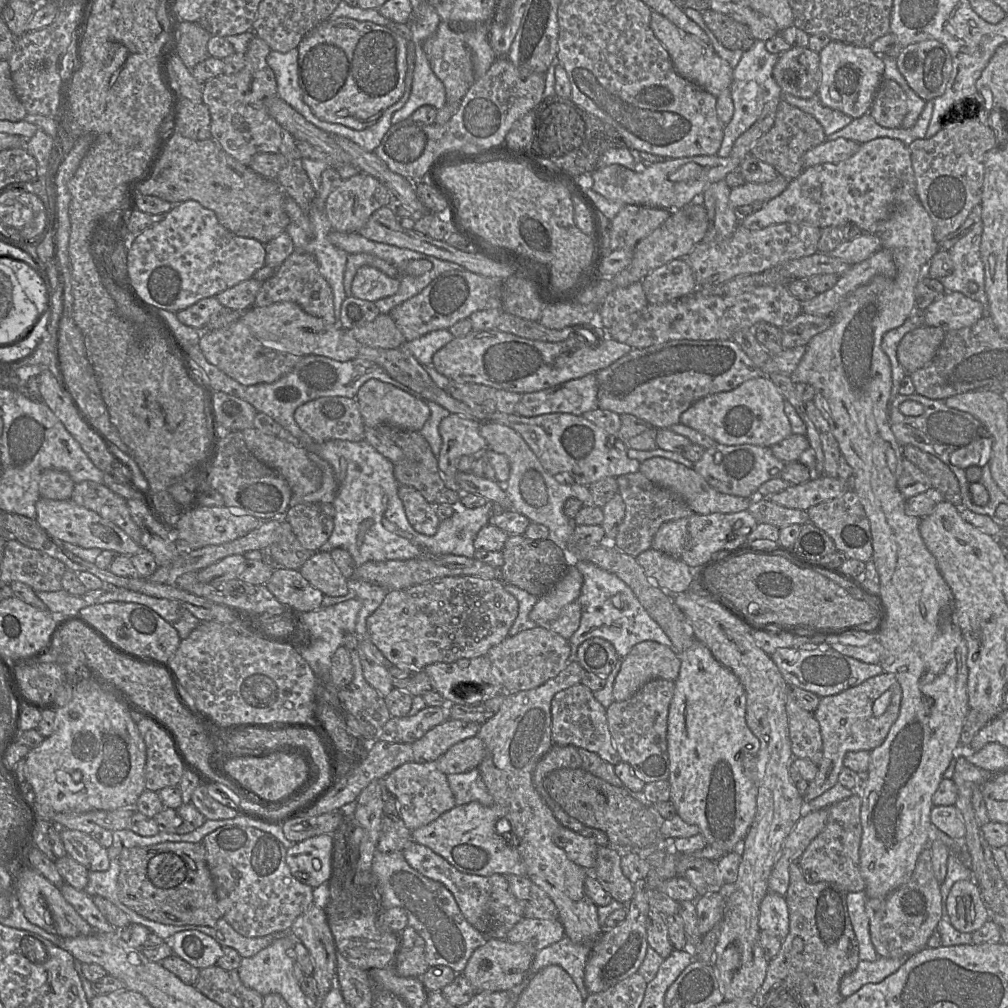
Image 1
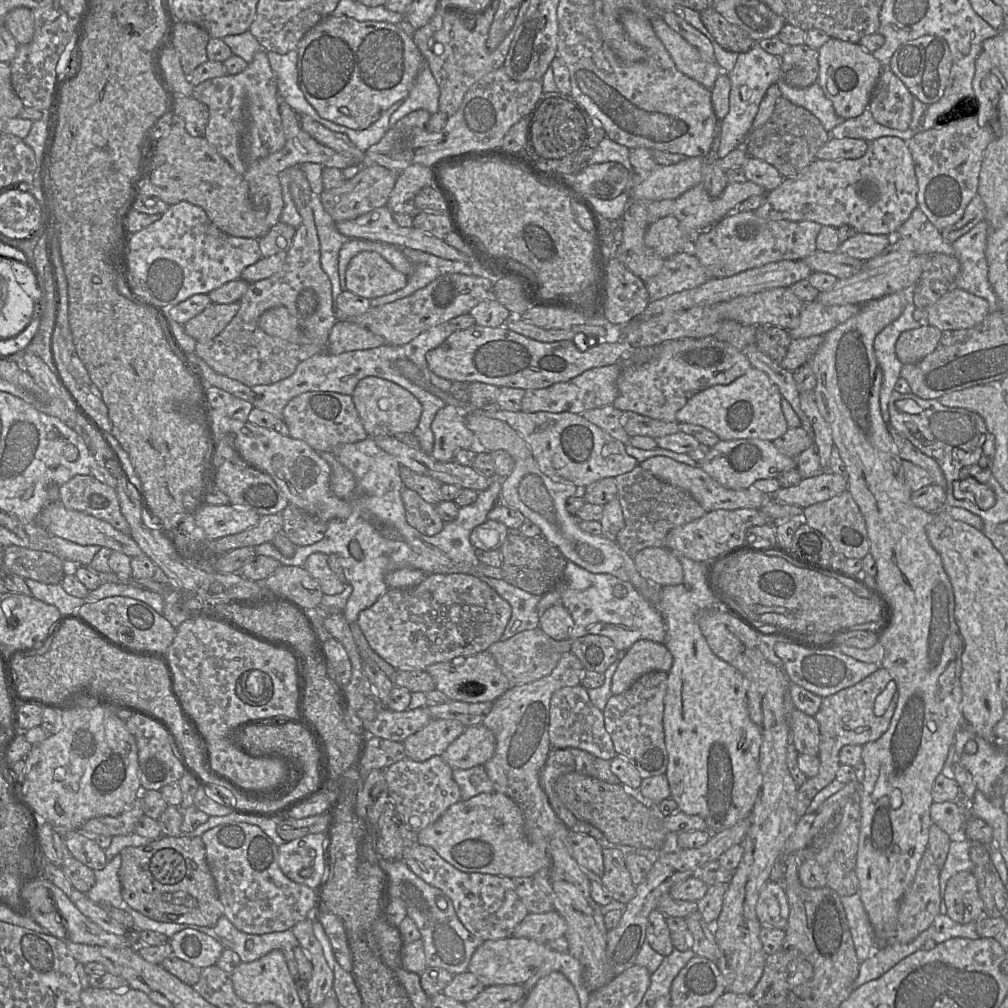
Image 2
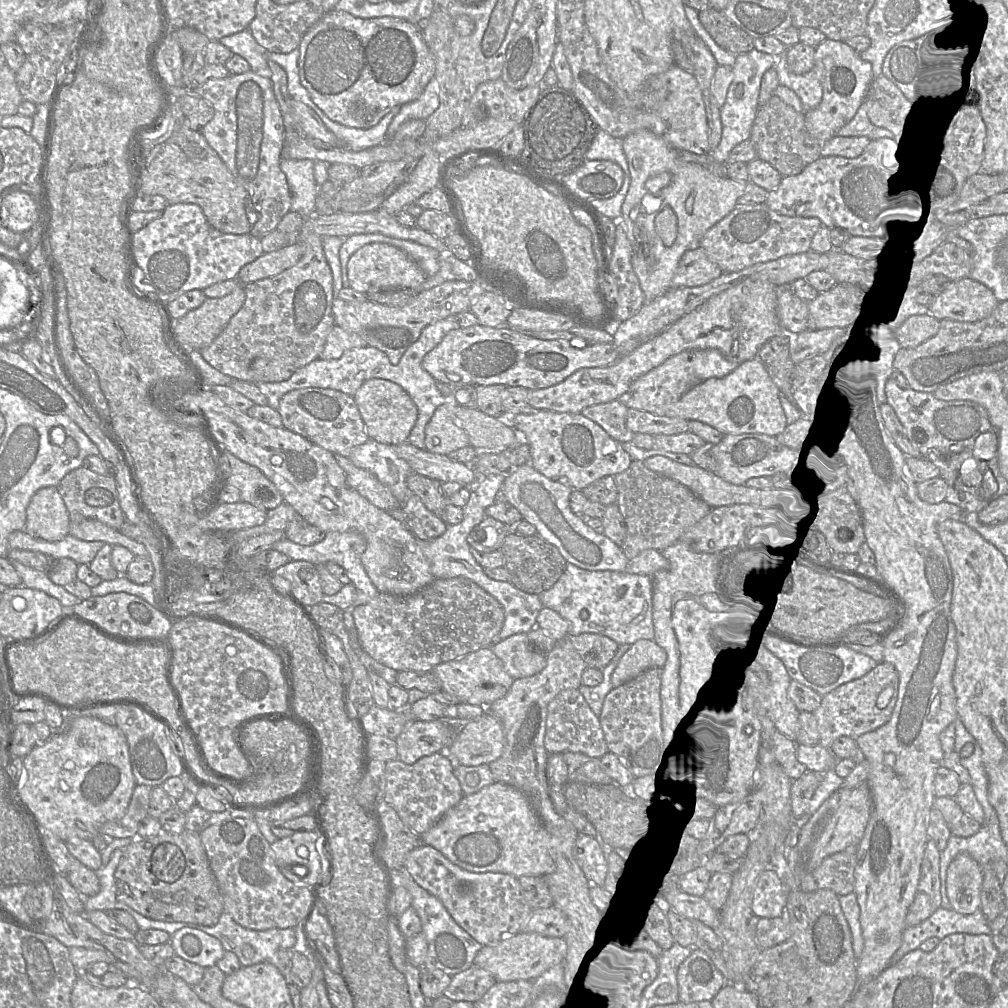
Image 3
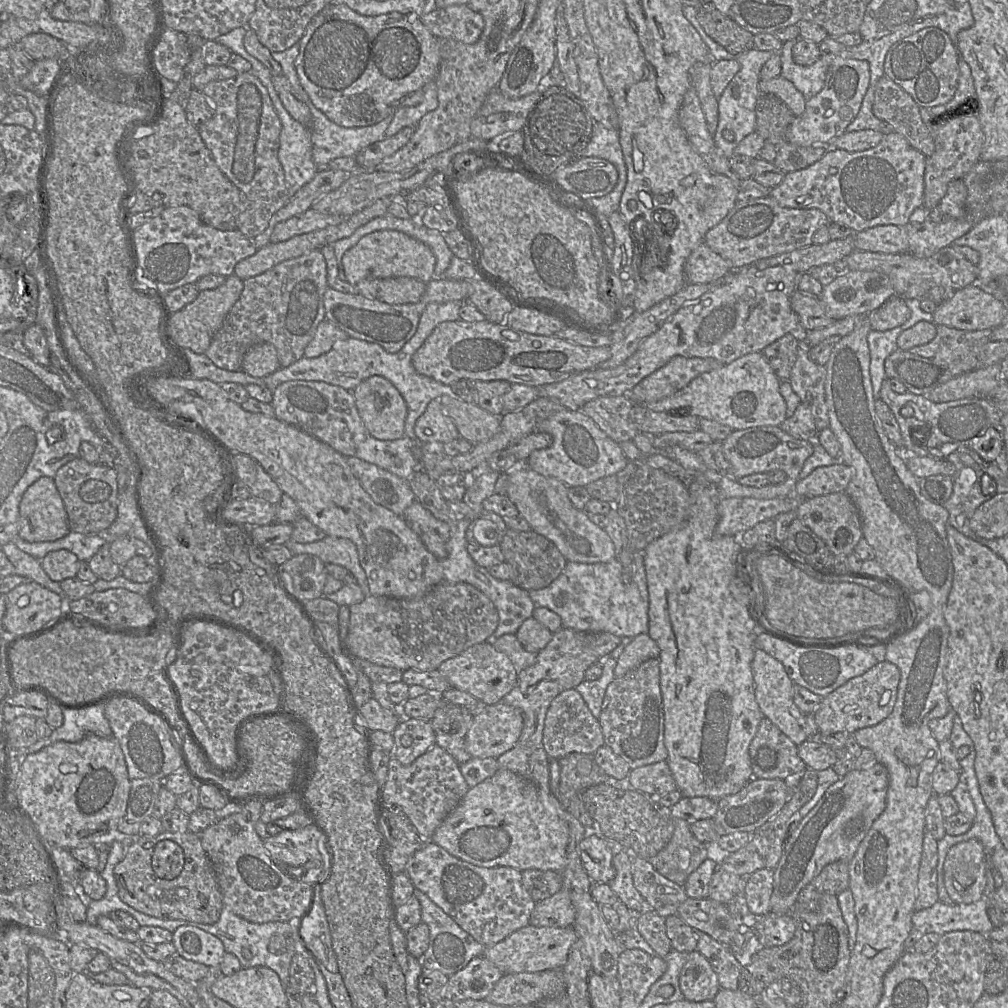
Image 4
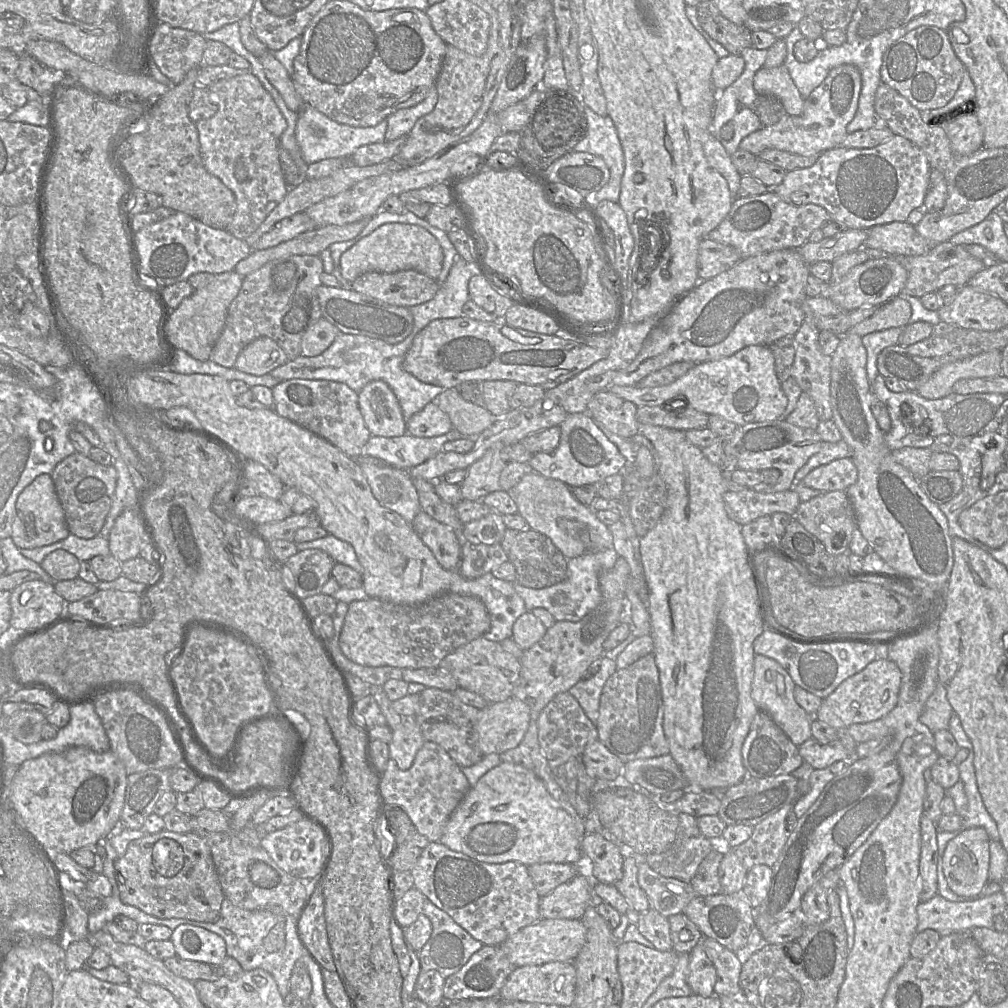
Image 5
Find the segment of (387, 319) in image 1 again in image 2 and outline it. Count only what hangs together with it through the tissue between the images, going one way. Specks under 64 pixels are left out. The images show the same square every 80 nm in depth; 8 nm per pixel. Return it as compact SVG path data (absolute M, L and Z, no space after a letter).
M337 320L329 333L326 352L330 355L340 355L344 352L366 350L384 344L381 336L367 328L349 320Z

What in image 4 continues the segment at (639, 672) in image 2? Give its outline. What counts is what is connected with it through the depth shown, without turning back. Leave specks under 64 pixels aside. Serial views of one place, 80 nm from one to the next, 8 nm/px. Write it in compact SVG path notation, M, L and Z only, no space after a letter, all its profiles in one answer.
M647 633L639 634L633 638L618 657L614 676L616 678L622 677L641 663L652 658L658 659L659 654L658 644Z

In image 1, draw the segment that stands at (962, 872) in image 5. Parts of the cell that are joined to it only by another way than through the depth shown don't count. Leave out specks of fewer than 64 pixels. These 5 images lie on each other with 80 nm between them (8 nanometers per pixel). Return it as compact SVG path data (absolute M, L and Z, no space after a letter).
M974 879L955 882L949 892L946 907L950 923L963 933L973 933L990 919Z

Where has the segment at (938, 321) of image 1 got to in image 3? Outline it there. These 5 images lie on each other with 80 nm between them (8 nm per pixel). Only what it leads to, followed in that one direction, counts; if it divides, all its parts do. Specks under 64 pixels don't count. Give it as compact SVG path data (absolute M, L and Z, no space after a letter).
M970 277L945 283L946 290L931 305L930 315L939 322L980 322L998 307L992 293Z

